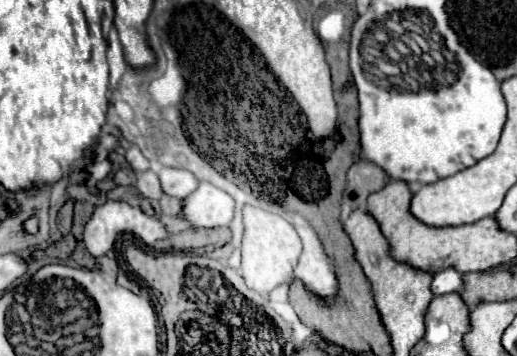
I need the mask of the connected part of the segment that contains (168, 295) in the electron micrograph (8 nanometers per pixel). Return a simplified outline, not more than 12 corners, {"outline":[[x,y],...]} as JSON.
{"outline":[[127,249],[127,263],[165,299],[163,323],[177,317],[195,303],[183,301],[185,271],[199,259],[183,253],[149,255]]}

